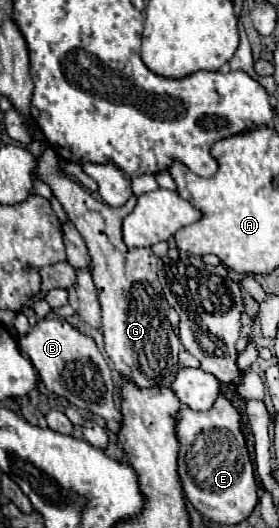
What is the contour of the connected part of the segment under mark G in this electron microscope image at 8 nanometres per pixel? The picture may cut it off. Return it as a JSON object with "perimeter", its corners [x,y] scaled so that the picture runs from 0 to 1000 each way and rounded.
{"perimeter":[[[168,280],[154,299],[140,299],[133,307],[133,333],[183,352],[197,375],[226,386],[247,417],[269,424],[319,470],[333,496],[333,530],[369,591],[362,614],[376,633],[376,663],[412,693],[412,705],[477,720],[484,731],[505,739],[556,731],[606,735],[634,712],[642,636],[599,606],[606,576],[563,527],[563,485],[541,470],[448,466],[427,436],[441,409],[477,398],[491,371],[462,375],[455,386],[441,386],[434,394],[398,394],[326,375],[326,367],[297,360],[276,345],[247,345],[254,337],[211,326],[204,292],[183,280]]]}

